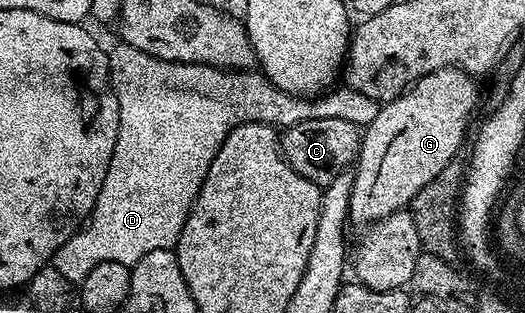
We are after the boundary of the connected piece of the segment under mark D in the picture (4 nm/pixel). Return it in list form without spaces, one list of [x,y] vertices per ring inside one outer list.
[[[121,41],[115,43],[114,48],[109,48],[108,58],[110,60],[110,89],[114,92],[114,100],[120,113],[120,125],[118,126],[118,136],[112,153],[112,161],[108,165],[108,173],[104,173],[104,185],[100,185],[100,193],[96,197],[96,205],[91,209],[90,217],[86,220],[84,229],[79,229],[71,239],[64,241],[64,245],[60,245],[60,249],[56,249],[52,260],[56,273],[60,273],[60,277],[64,277],[67,284],[70,285],[82,284],[84,277],[88,277],[88,273],[92,273],[92,269],[96,269],[96,265],[100,265],[100,261],[120,261],[120,265],[132,269],[140,261],[140,257],[148,257],[148,253],[156,253],[156,249],[168,251],[177,248],[178,238],[184,229],[186,218],[190,216],[192,205],[208,177],[210,163],[216,157],[218,150],[224,145],[228,133],[232,133],[232,129],[236,129],[242,123],[269,123],[275,129],[285,129],[292,125],[300,125],[300,121],[308,121],[309,119],[340,117],[340,121],[352,121],[352,125],[364,129],[376,118],[376,113],[380,106],[378,100],[370,99],[364,93],[345,85],[335,86],[323,94],[313,96],[313,98],[304,95],[293,95],[284,89],[280,89],[271,79],[266,78],[265,75],[254,69],[248,71],[225,71],[223,67],[213,67],[203,63],[167,63],[163,59],[152,57],[140,49],[129,47],[127,43]]]

